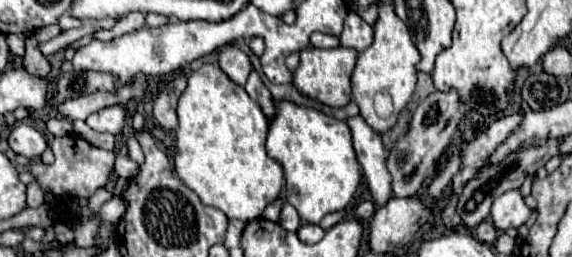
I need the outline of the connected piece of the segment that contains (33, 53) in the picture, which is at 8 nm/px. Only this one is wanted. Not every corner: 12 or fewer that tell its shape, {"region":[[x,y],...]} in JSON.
{"region":[[27,39],[23,67],[31,75],[45,77],[51,63],[37,49],[37,41]]}

